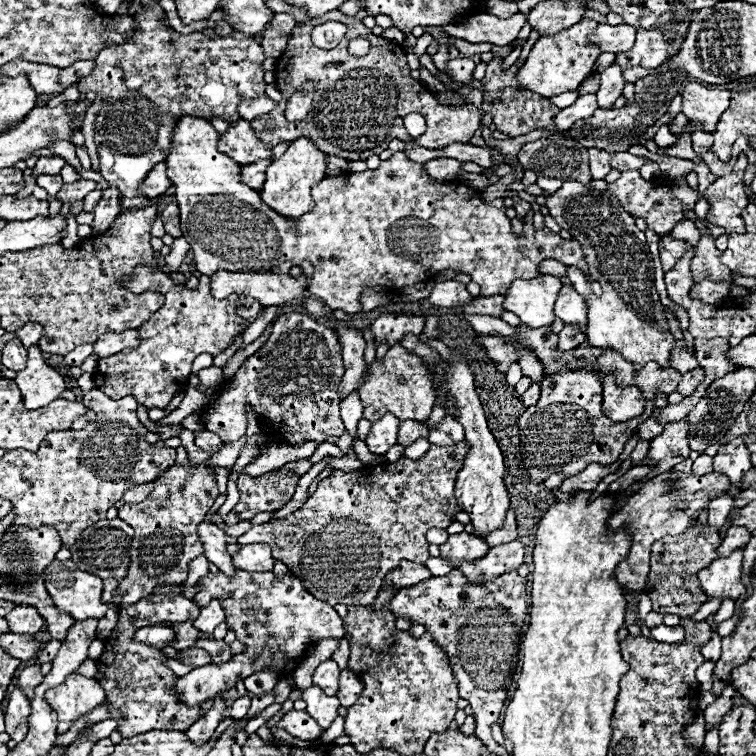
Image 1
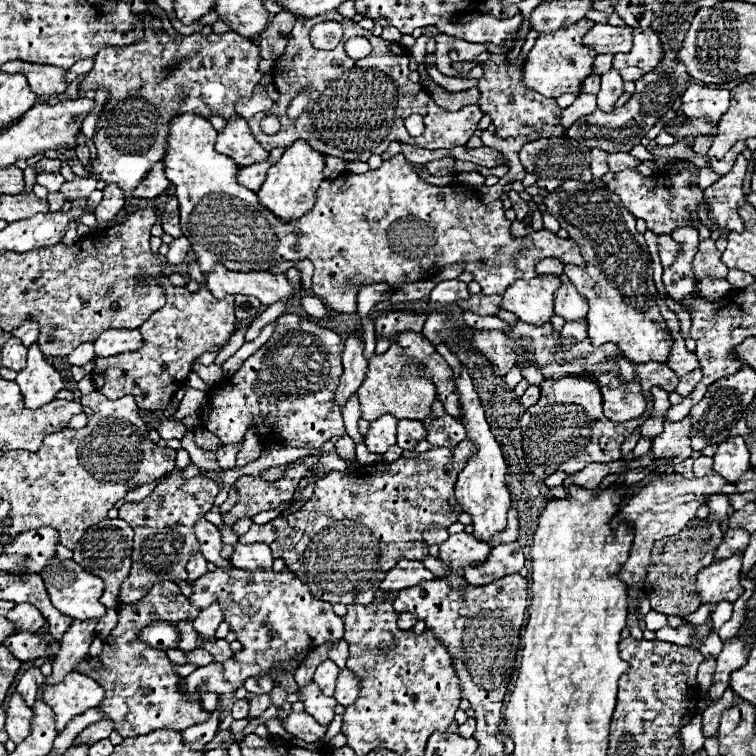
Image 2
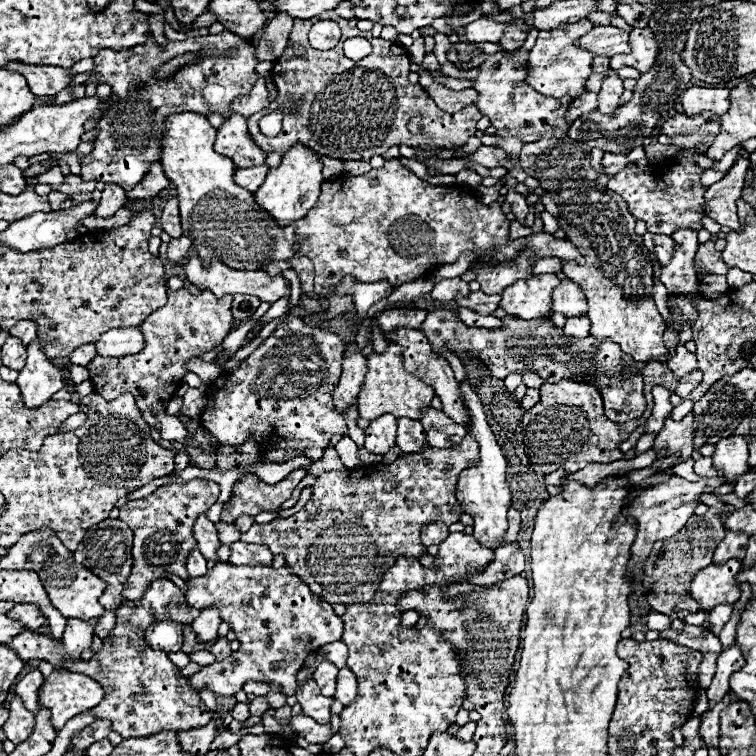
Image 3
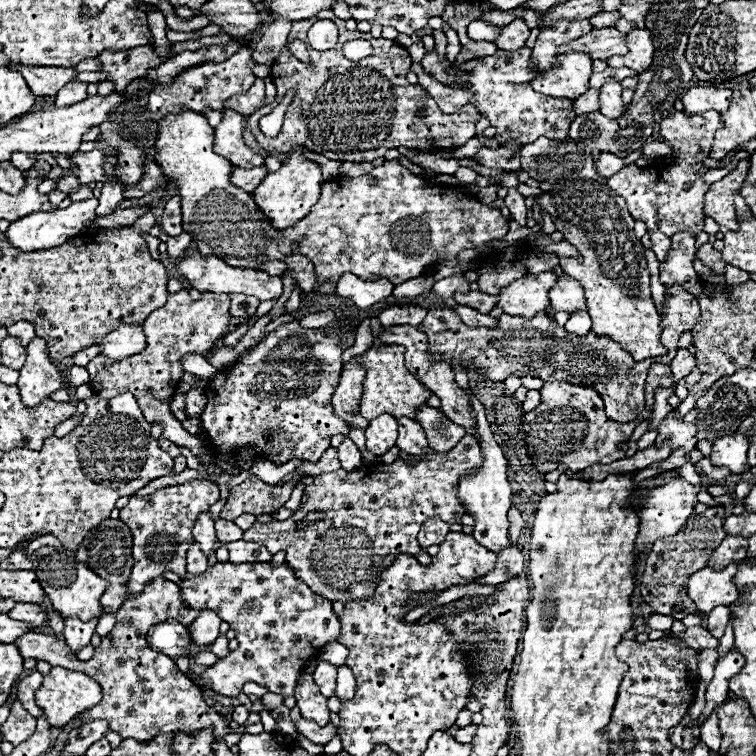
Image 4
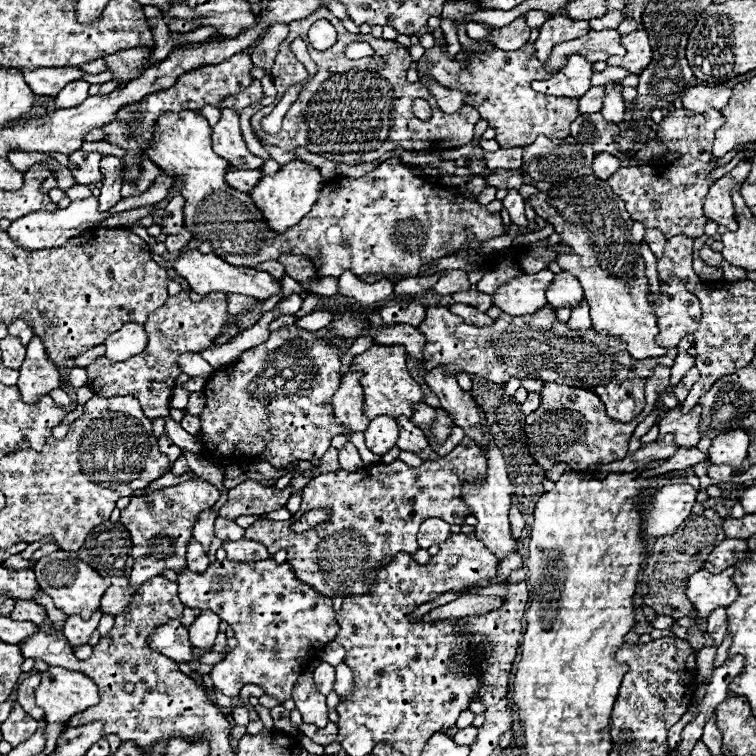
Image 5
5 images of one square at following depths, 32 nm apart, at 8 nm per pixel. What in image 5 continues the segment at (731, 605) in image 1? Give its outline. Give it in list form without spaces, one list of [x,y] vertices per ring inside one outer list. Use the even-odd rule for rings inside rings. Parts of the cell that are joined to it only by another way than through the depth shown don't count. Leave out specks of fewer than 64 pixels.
[[[716,608],[716,612],[712,612],[708,618],[706,618],[706,630],[708,634],[716,640],[716,646],[720,646],[724,634],[726,634],[726,628],[728,628],[728,618],[726,618],[726,608]]]

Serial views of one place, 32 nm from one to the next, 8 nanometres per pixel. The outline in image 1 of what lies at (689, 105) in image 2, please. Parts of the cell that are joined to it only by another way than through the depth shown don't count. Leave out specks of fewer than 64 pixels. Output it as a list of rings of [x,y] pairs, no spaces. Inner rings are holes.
[[[688,82],[682,90],[682,112],[690,122],[714,130],[730,102],[730,90],[712,90],[698,82]]]

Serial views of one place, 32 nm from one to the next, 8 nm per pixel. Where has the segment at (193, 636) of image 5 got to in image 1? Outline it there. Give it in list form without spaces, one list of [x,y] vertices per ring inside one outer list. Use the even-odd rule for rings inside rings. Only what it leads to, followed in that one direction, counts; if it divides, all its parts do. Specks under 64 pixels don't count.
[[[212,598],[210,604],[200,608],[200,616],[194,620],[194,624],[196,628],[200,628],[202,636],[212,636],[214,628],[224,620],[226,620],[226,614],[224,614],[224,608],[220,606],[220,600]]]

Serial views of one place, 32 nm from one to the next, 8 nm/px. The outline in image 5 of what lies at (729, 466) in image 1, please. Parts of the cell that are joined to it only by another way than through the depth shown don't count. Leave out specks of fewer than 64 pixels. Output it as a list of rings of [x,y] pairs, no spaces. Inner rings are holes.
[[[740,428],[736,432],[716,436],[716,440],[712,440],[712,446],[710,446],[710,462],[728,464],[734,472],[740,472],[746,460],[748,444],[750,444],[750,438]]]

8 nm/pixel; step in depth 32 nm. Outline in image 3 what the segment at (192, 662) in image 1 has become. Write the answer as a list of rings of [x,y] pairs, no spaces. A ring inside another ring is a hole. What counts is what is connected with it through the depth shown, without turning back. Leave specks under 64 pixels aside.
[[[196,650],[196,652],[192,652],[190,654],[190,662],[196,662],[198,666],[208,666],[208,664],[212,664],[216,658],[210,654],[210,652],[206,652],[206,650]]]

